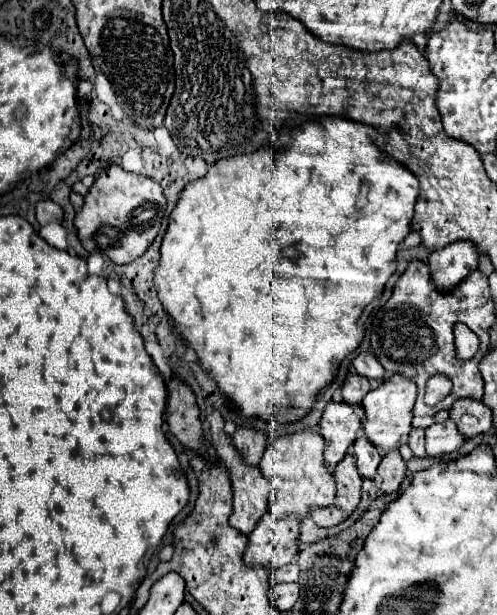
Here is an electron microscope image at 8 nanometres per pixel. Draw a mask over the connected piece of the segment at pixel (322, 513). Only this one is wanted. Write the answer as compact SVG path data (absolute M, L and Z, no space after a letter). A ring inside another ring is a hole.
M345 455L343 461L335 465L333 477L337 481L335 501L331 505L311 509L311 517L319 527L331 527L331 525L341 523L357 509L359 499L361 499L363 479L357 471L353 455Z

